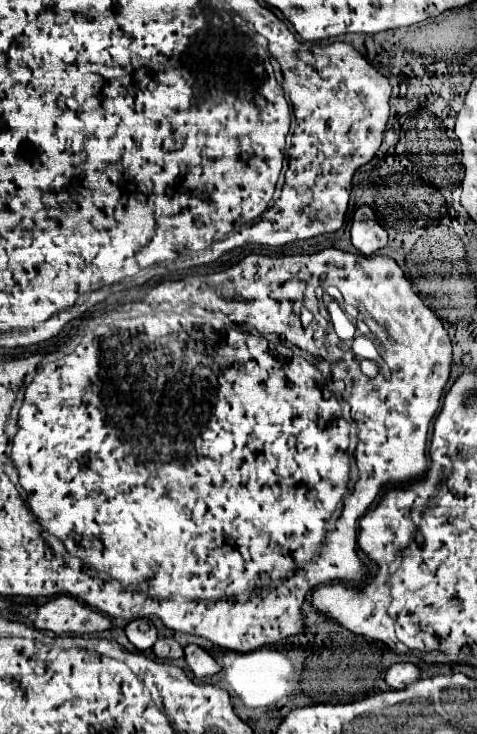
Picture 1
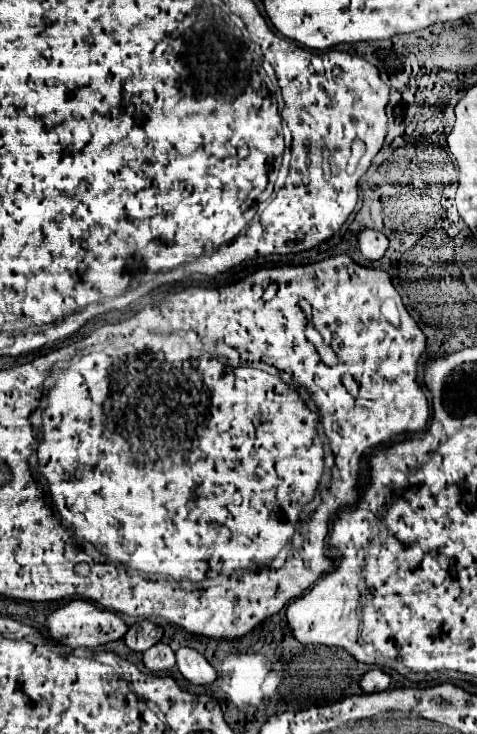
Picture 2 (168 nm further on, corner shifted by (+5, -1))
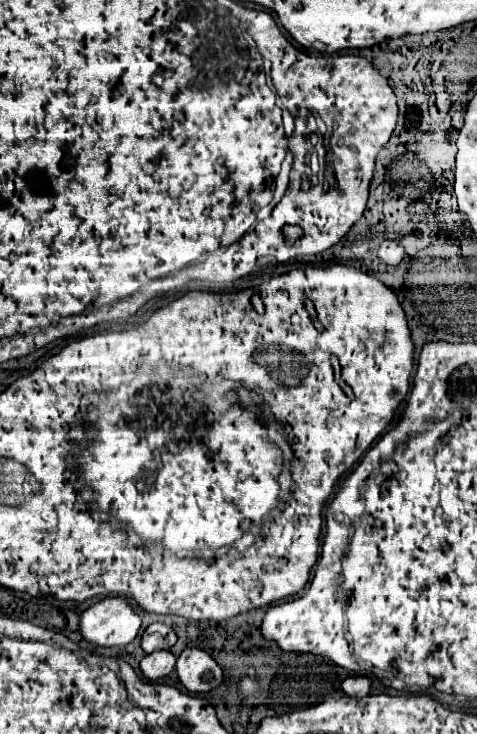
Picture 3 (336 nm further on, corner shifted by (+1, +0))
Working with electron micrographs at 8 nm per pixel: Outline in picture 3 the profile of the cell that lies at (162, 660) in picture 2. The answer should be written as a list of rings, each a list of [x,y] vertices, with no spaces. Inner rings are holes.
[[[156,651],[156,653],[146,655],[140,661],[140,669],[150,681],[156,681],[160,677],[170,675],[174,669],[174,663],[176,663],[176,657],[170,651]]]

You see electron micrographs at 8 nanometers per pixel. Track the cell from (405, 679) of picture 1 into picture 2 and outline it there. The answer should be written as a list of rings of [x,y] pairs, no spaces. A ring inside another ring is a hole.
[[[370,670],[360,678],[360,688],[364,694],[372,694],[372,692],[382,692],[386,690],[390,684],[390,676],[384,670]]]

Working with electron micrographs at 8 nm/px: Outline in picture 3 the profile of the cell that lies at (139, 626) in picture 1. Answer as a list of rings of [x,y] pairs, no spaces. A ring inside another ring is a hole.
[[[152,623],[150,627],[144,629],[140,647],[144,649],[144,653],[152,653],[158,649],[170,649],[174,643],[176,643],[176,633],[172,627],[164,623]]]

